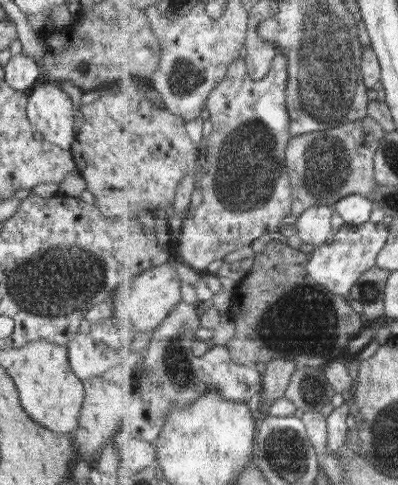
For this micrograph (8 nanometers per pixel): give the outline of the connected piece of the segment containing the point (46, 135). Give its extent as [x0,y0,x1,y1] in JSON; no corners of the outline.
[28,80,73,150]

